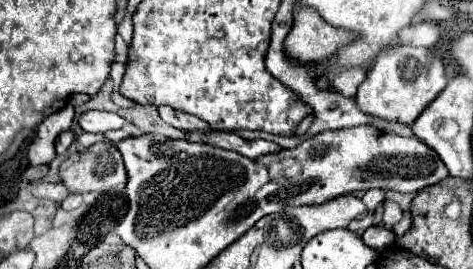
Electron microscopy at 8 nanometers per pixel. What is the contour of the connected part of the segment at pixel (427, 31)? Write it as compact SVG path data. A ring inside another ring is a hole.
M428 21L398 31L398 43L412 45L412 47L432 47L438 41L438 37L440 37L440 27Z

